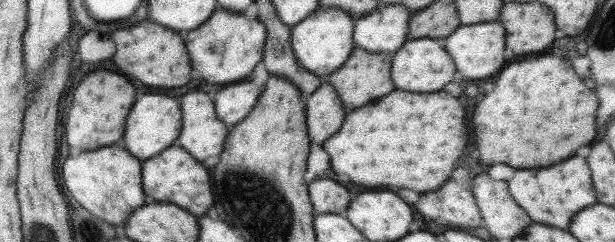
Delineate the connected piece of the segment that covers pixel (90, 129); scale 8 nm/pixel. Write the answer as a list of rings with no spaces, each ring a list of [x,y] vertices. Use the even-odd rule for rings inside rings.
[[[108,70],[90,72],[72,94],[72,106],[64,124],[66,144],[80,150],[96,150],[100,146],[110,146],[112,142],[116,142],[124,132],[124,120],[134,104],[134,94],[136,90],[122,76]]]

